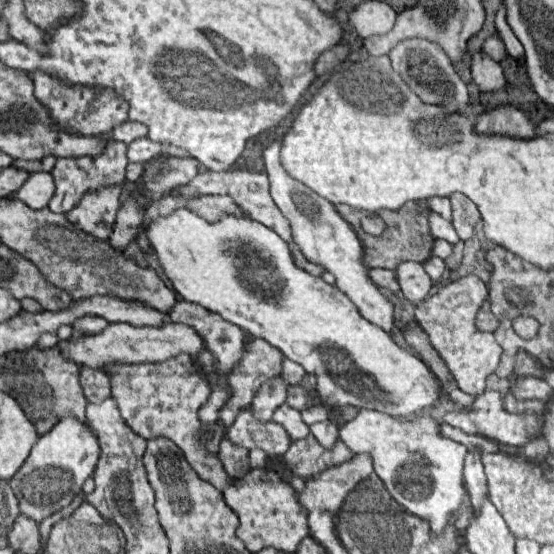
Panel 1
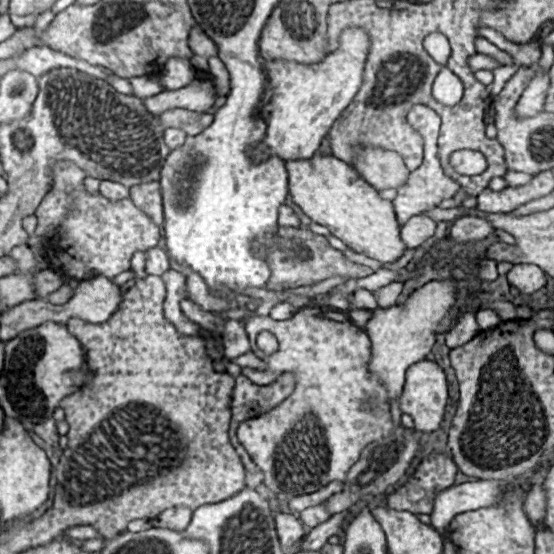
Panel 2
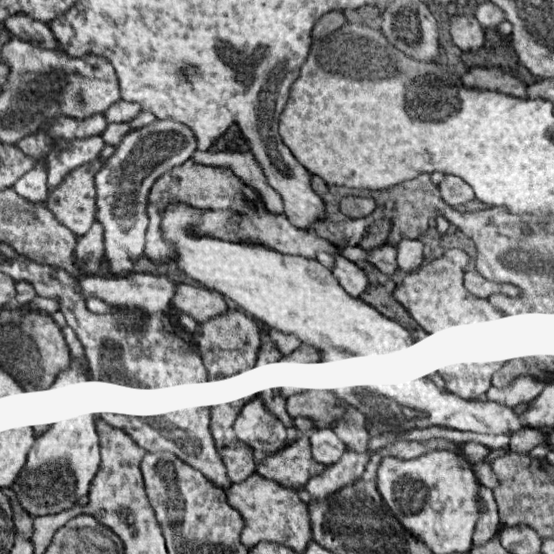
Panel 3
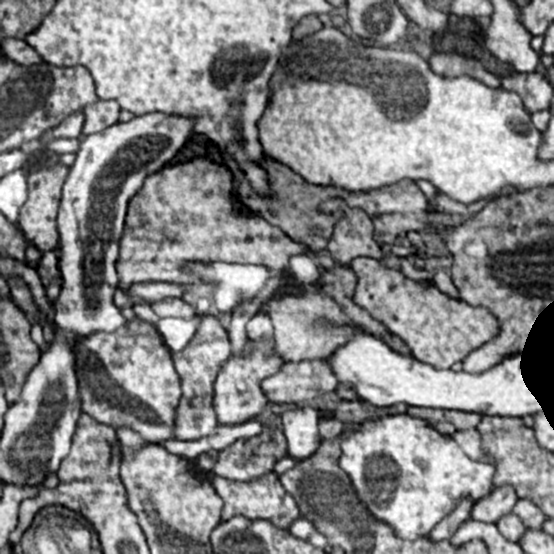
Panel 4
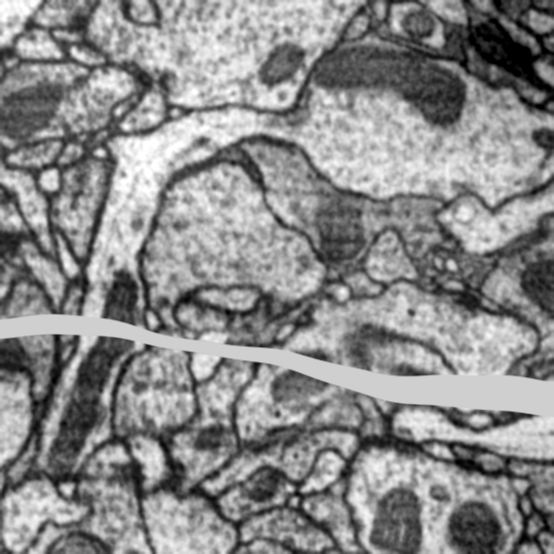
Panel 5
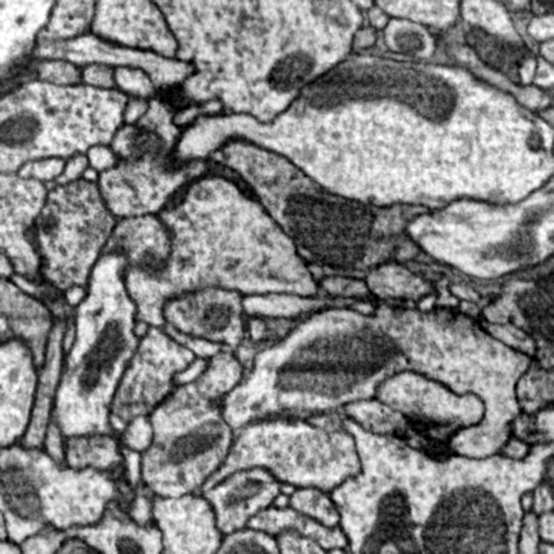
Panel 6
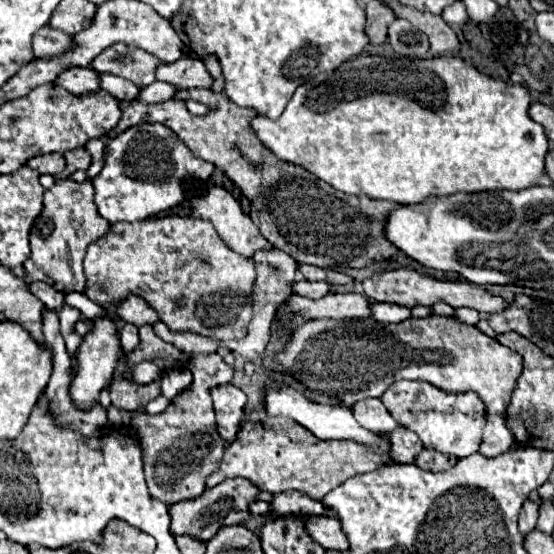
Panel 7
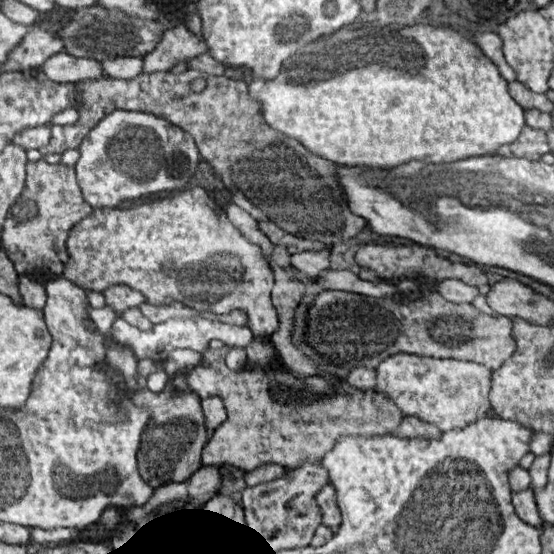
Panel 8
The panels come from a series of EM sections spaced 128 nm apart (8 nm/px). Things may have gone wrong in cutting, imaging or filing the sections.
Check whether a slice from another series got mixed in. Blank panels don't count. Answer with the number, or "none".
2

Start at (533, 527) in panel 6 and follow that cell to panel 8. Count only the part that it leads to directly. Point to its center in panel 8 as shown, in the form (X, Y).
(519, 479)

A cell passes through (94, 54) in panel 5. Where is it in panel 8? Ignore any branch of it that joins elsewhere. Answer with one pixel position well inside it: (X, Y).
(124, 68)

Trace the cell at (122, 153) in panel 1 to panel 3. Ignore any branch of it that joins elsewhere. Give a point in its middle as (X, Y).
(65, 157)

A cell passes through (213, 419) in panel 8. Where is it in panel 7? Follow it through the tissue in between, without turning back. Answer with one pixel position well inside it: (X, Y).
(230, 401)

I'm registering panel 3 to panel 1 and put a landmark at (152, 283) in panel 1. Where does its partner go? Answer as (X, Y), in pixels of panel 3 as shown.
(143, 260)

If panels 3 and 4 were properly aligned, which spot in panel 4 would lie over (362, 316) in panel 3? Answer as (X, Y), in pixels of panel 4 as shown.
(339, 316)

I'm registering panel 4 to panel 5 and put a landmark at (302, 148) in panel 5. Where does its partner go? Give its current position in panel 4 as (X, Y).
(263, 140)

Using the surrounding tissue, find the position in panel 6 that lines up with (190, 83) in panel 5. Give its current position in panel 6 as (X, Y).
(189, 93)

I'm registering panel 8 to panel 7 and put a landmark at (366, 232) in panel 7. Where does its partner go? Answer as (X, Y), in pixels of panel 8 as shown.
(352, 205)

